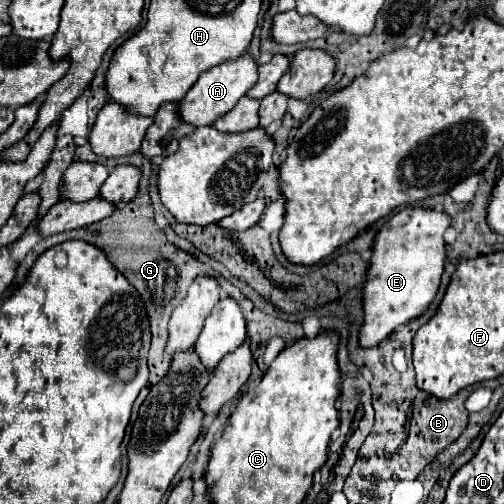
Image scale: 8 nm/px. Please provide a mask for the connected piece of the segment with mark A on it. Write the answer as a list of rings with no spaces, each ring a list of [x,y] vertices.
[[[244,53],[242,57],[234,61],[216,65],[204,71],[204,75],[200,75],[198,81],[188,89],[184,99],[180,99],[178,115],[180,119],[184,119],[184,123],[194,125],[194,127],[212,125],[218,117],[228,113],[238,103],[240,97],[246,95],[246,91],[256,83],[256,79],[258,79],[258,67],[256,67],[256,61],[248,53]]]

